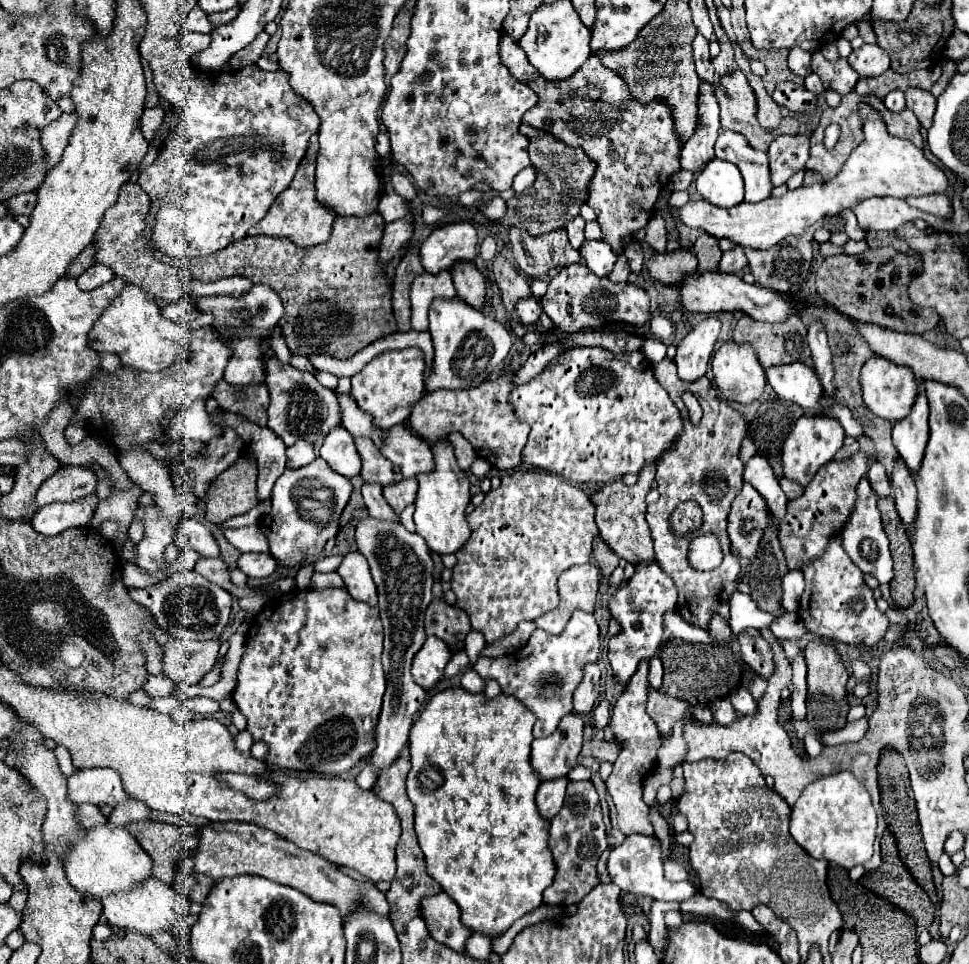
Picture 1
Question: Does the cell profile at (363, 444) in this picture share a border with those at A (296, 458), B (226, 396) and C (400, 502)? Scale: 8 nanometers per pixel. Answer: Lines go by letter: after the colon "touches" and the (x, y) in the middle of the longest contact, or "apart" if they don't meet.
A: apart
B: apart
C: touches (392, 483)

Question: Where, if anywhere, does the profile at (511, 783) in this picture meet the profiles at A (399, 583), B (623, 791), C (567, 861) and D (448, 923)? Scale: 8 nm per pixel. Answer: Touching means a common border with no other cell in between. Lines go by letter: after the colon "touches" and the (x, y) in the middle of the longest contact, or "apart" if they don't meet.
A: touches (411, 726)
B: apart
C: touches (553, 861)
D: touches (459, 910)

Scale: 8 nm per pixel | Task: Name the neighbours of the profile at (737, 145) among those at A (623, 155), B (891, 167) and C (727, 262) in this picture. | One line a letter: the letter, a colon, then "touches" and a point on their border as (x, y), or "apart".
A: apart
B: touches (757, 201)
C: apart

